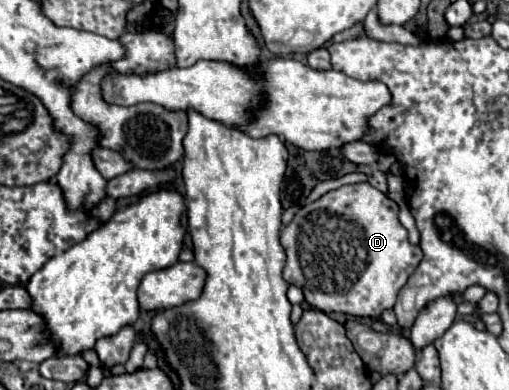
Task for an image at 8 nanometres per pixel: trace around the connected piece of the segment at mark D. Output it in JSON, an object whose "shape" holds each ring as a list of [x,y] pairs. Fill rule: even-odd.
{"shape":[[[371,183],[343,185],[301,207],[293,221],[281,231],[281,245],[287,253],[283,279],[289,285],[303,289],[305,301],[323,313],[379,319],[385,309],[393,309],[399,289],[409,281],[423,259],[423,251],[413,247],[407,235],[407,229],[399,223],[399,205],[393,199],[375,189]]]}

